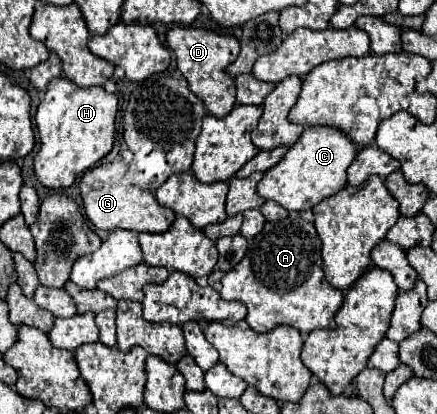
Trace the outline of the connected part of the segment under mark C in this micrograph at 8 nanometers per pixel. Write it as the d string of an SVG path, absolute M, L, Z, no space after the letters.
M305 128L301 138L287 150L283 160L263 174L261 182L257 184L257 192L265 200L273 200L289 212L311 210L321 200L337 194L347 186L347 168L353 162L355 154L357 150L353 142L347 142L347 138L343 138L343 132L339 132L337 128Z

